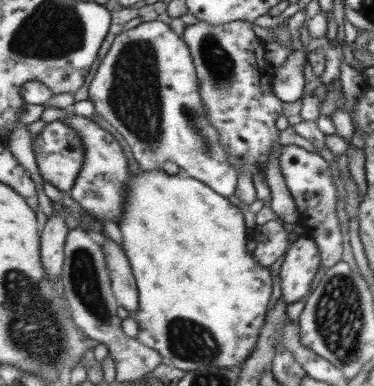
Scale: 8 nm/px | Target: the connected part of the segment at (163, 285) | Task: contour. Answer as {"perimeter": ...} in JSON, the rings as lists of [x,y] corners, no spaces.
{"perimeter":[[[156,168],[153,171],[140,170],[135,175],[131,173],[129,184],[125,188],[125,197],[127,197],[127,200],[123,204],[123,214],[121,214],[121,220],[119,220],[116,228],[121,230],[123,249],[137,283],[139,310],[135,312],[134,317],[139,327],[137,339],[157,350],[168,366],[181,370],[201,370],[201,368],[207,368],[207,366],[215,366],[215,368],[241,367],[257,346],[259,330],[265,324],[268,313],[267,306],[269,306],[269,300],[271,300],[271,294],[273,294],[273,274],[271,274],[271,270],[269,267],[263,267],[253,257],[253,253],[247,251],[247,226],[241,210],[231,204],[229,199],[209,188],[207,184],[184,176],[183,173],[168,176],[162,168]]]}

